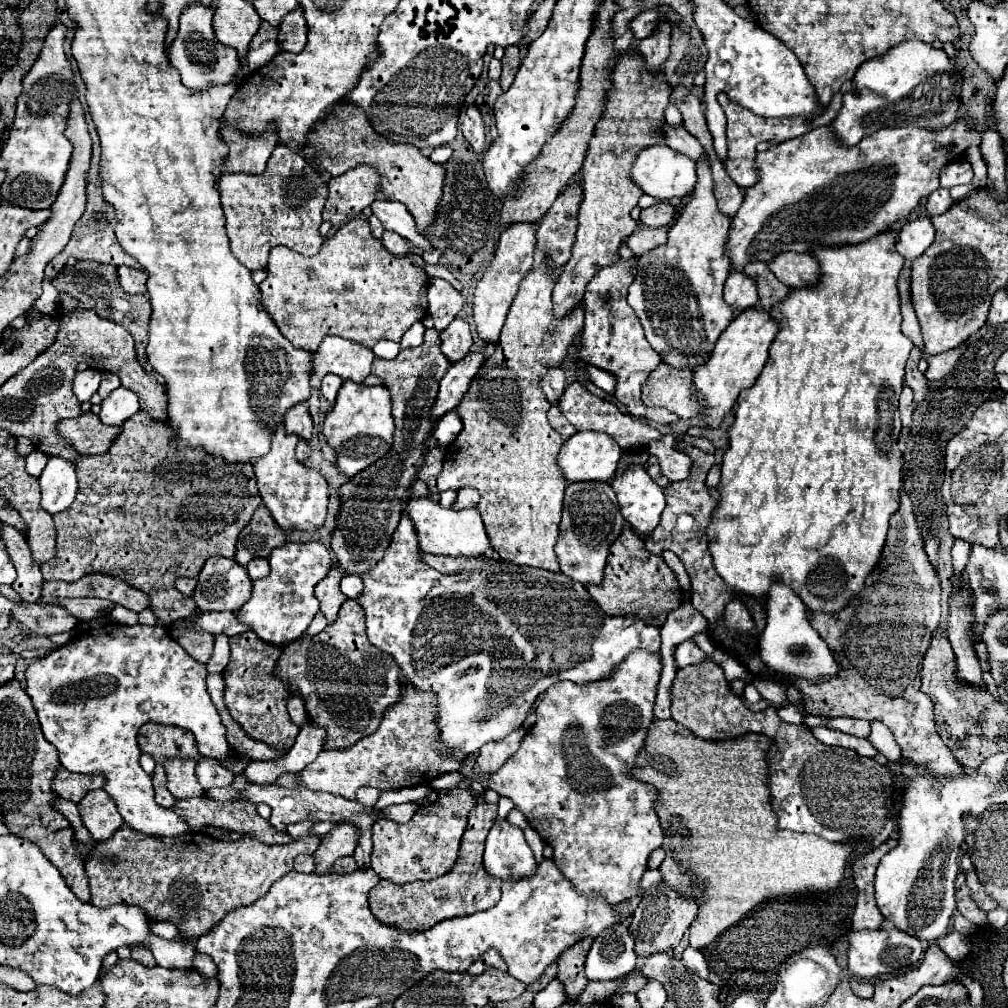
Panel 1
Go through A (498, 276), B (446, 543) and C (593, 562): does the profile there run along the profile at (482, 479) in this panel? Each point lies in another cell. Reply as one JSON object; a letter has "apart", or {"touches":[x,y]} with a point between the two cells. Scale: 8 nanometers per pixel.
{"A":{"touches":[511,304]},"B":{"touches":[484,527]},"C":{"touches":[559,528]}}

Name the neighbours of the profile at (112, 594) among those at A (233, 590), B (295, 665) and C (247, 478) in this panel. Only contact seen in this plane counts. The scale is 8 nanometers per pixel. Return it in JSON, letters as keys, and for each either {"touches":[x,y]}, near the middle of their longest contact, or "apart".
{"A":"apart","B":"apart","C":{"touches":[110,576]}}

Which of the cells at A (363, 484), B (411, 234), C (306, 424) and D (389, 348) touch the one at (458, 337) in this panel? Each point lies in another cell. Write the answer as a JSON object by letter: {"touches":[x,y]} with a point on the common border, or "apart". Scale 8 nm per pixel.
{"A":{"touches":[442,351]},"B":"apart","C":"apart","D":"apart"}

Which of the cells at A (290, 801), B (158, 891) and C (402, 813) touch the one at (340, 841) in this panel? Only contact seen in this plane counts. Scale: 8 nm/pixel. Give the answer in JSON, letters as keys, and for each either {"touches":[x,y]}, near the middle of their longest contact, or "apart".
{"A":{"touches":[358,833]},"B":{"touches":[318,846]},"C":"apart"}

